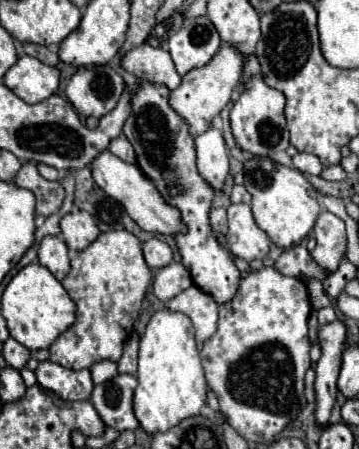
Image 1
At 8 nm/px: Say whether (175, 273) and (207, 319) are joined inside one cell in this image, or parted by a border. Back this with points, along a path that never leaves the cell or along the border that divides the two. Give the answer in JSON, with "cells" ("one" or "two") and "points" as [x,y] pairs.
{"cells":"two","points":[[164,306],[167,304],[167,301],[186,291],[194,284]]}

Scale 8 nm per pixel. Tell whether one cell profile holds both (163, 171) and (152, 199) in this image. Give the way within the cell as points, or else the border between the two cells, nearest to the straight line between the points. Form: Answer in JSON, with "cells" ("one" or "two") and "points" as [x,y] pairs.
{"cells":"two","points":[[137,164],[139,169],[151,179],[155,187],[161,192],[163,199],[169,205],[179,209],[181,219],[185,222]]}

